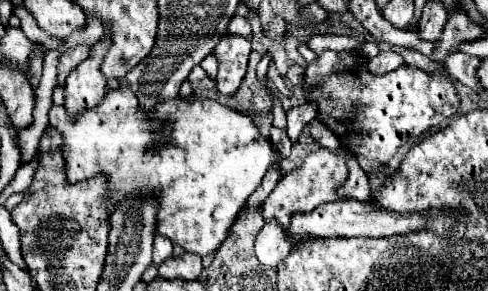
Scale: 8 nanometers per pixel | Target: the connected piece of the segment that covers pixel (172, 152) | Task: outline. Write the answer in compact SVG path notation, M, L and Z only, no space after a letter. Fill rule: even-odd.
M122 85L108 91L100 105L78 113L78 117L68 117L66 109L56 105L50 109L48 117L50 125L58 129L64 139L62 157L66 163L68 183L90 179L100 173L106 175L108 213L114 211L114 205L132 197L158 199L160 205L156 213L156 233L168 237L184 251L196 253L200 257L210 255L222 245L246 199L254 193L254 189L258 189L270 165L274 161L280 161L280 153L276 151L276 147L260 135L248 115L224 107L214 99L170 99L158 103L152 113L146 113L138 107L138 99L134 97L134 93L126 85ZM166 125L170 127L170 135L162 139L162 133L166 133Z

